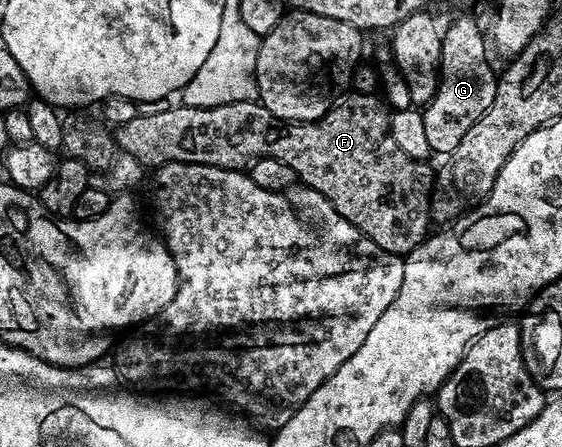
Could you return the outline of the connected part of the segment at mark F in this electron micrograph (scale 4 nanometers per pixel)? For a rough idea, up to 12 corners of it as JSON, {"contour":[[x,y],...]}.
{"contour":[[374,93],[316,122],[173,104],[114,131],[135,162],[281,160],[390,254],[428,237],[435,175]]}

